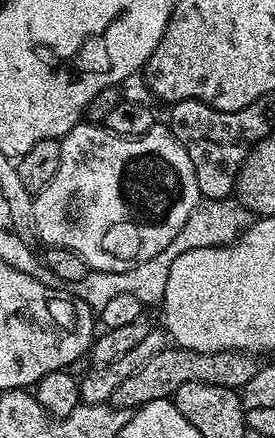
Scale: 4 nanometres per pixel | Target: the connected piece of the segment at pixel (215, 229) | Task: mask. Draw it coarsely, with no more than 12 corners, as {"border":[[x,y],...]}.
{"border":[[233,197],[199,201],[156,256],[73,283],[100,312],[128,292],[161,303],[176,256],[229,246],[251,225]]}

